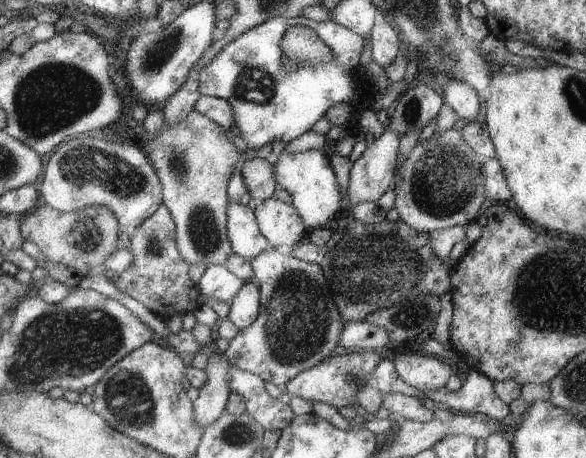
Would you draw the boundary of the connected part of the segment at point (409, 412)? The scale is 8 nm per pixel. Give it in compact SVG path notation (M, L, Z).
M390 393L384 395L385 413L391 412L399 417L400 420L412 420L420 423L434 421L434 411L424 407L423 401L417 397L406 397L402 393Z

